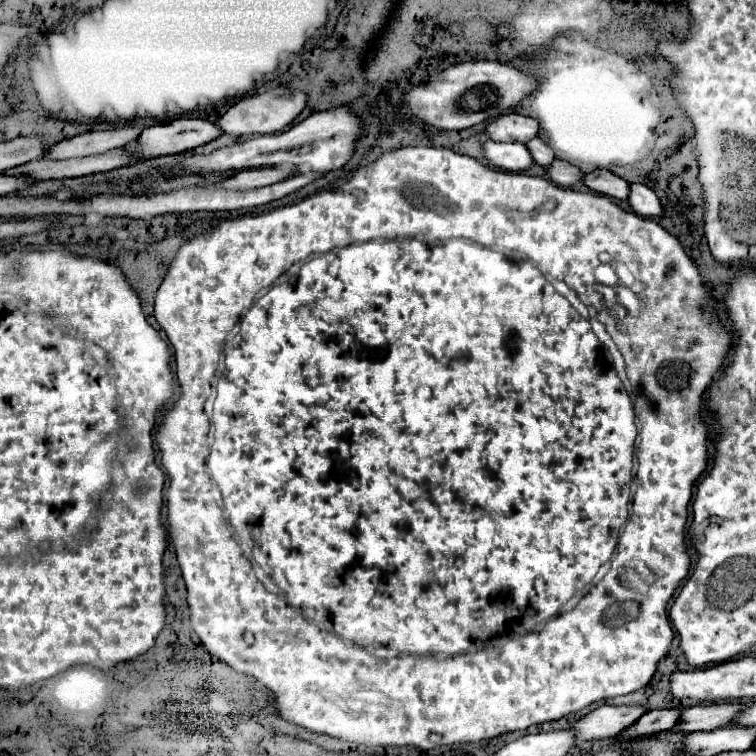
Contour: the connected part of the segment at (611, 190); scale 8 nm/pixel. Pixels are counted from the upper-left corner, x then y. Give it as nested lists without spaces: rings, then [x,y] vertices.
[[[594,170],[590,174],[584,176],[582,180],[590,190],[598,192],[598,194],[606,194],[610,198],[616,198],[616,200],[626,200],[628,198],[628,182],[624,182],[620,176],[612,174],[610,170]]]

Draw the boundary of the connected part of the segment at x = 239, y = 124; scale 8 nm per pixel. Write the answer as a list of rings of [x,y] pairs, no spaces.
[[[278,88],[278,90],[268,90],[260,92],[254,96],[244,96],[240,98],[216,124],[220,126],[222,134],[230,136],[252,136],[252,134],[274,134],[284,130],[292,120],[306,108],[306,94],[300,90],[288,90],[288,88]]]

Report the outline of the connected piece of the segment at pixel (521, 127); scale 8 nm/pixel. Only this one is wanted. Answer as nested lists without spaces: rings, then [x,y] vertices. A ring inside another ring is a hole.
[[[516,112],[502,114],[486,126],[486,134],[494,142],[526,142],[538,134],[538,120]]]

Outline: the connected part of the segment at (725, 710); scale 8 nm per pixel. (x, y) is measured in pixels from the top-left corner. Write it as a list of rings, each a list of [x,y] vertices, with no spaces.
[[[704,704],[684,708],[676,722],[676,730],[680,732],[710,732],[720,726],[732,724],[732,720],[742,712],[746,704]]]

